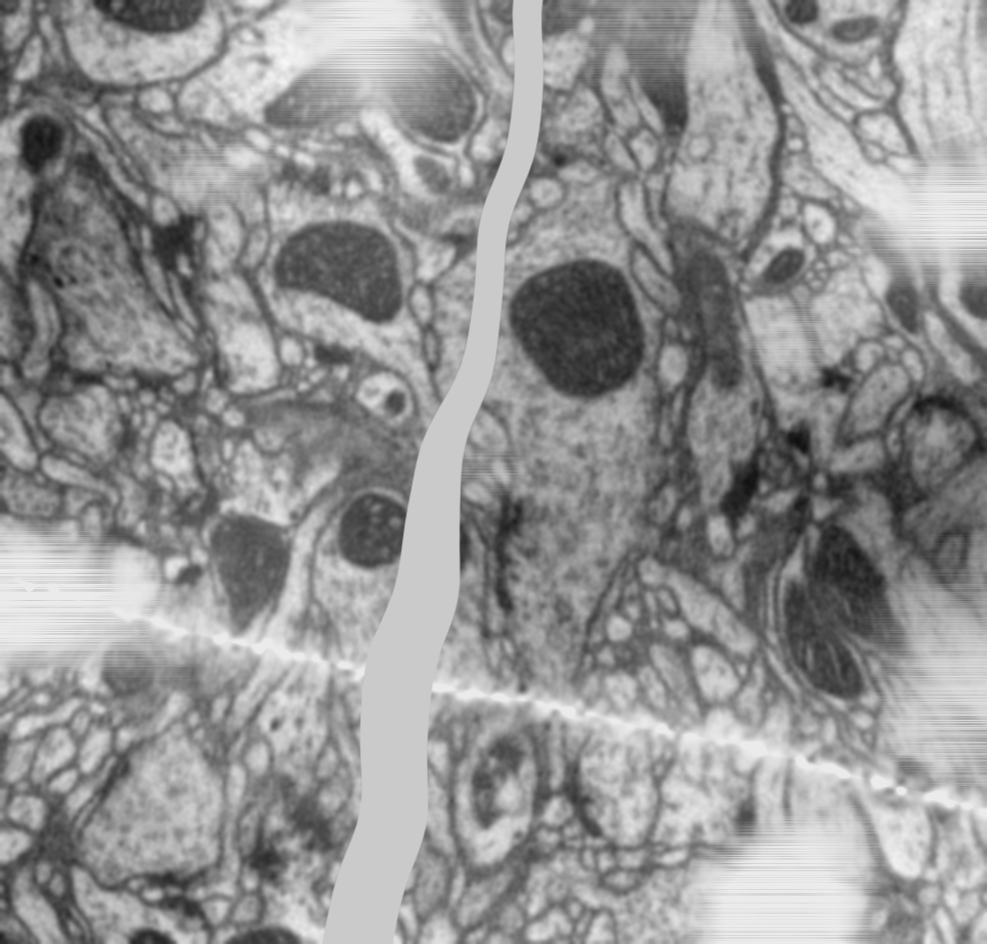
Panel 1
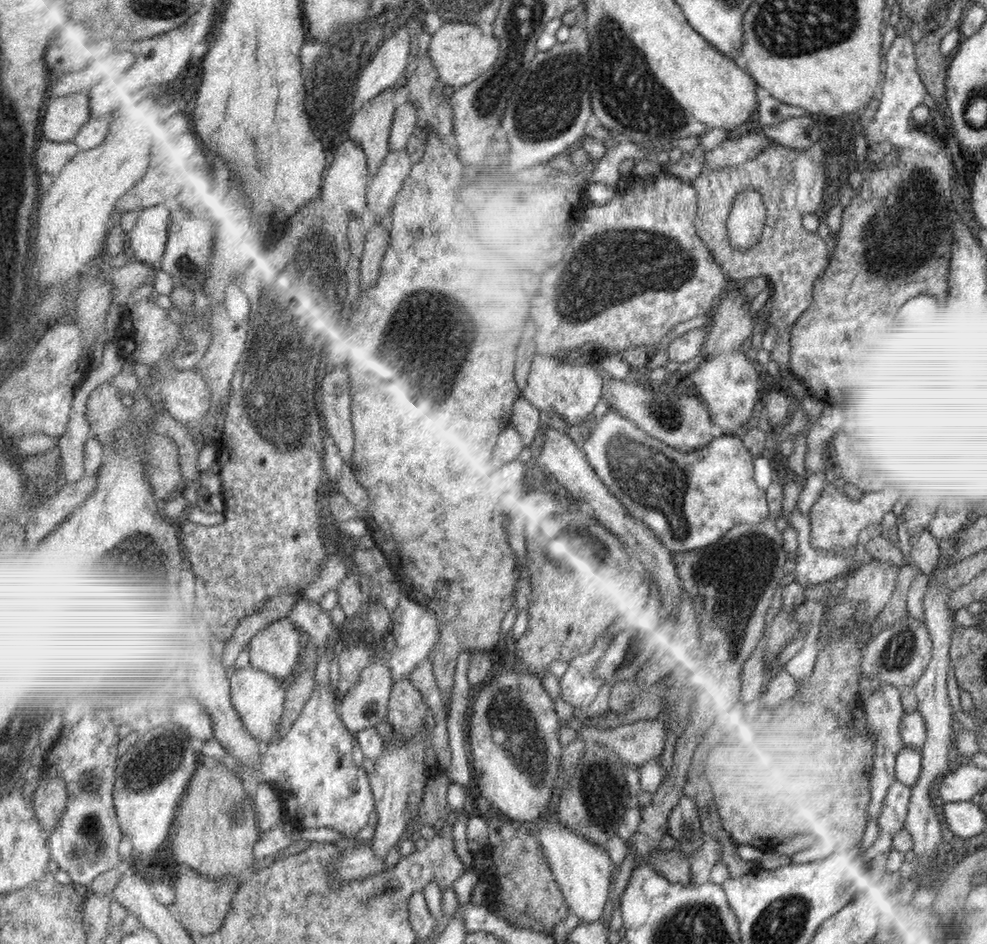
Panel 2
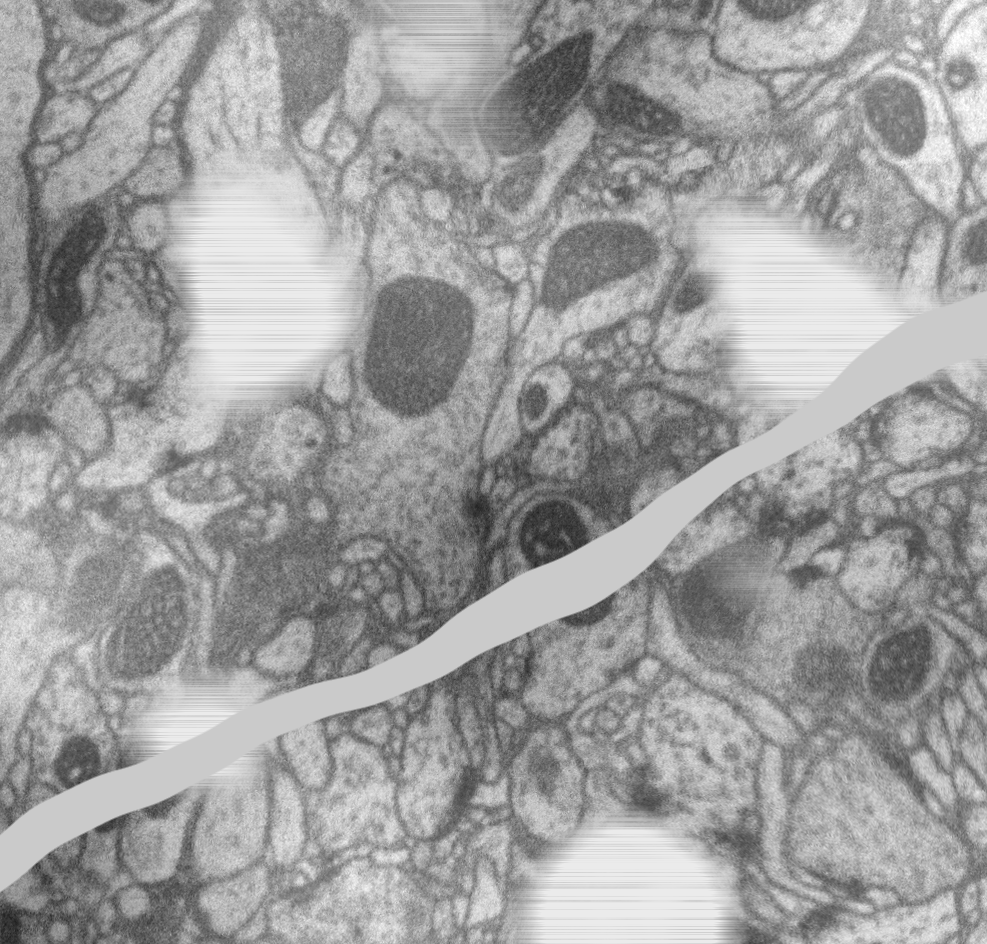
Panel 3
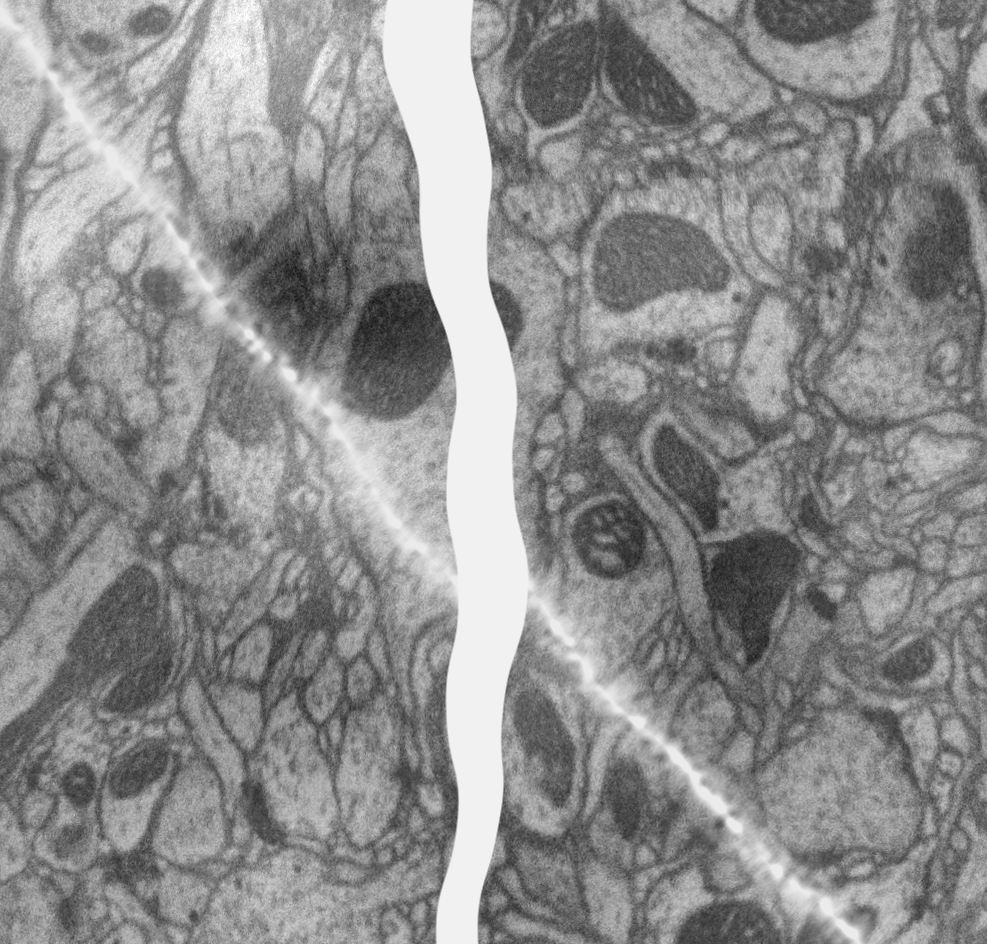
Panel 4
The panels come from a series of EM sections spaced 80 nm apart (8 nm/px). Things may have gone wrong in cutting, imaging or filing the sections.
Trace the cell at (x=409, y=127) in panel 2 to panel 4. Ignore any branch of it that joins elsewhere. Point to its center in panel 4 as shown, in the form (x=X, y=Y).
(x=348, y=121)

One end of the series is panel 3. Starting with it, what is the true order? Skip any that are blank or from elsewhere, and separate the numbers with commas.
3, 1, 4, 2

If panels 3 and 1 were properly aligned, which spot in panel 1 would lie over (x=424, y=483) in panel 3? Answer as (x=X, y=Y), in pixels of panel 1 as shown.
(x=587, y=490)

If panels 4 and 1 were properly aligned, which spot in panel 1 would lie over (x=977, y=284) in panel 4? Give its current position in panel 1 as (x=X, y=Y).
(x=25, y=244)

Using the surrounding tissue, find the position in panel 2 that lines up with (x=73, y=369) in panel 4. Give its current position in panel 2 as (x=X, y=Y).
(x=109, y=351)

